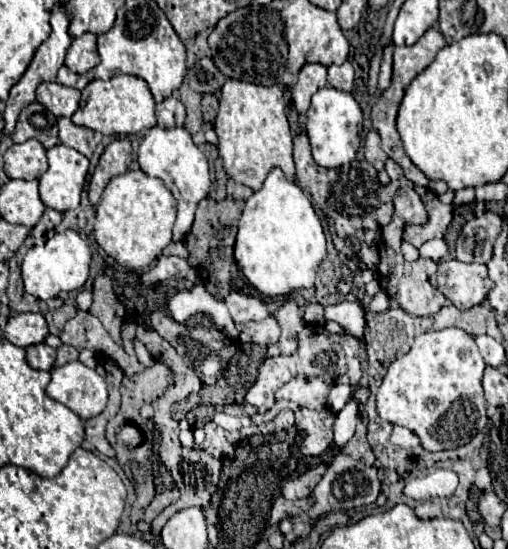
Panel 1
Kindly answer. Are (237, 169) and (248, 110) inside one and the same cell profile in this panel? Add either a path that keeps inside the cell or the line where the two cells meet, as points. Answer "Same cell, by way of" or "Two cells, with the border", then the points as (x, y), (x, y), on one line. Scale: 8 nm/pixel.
Same cell, by way of (241, 140)

